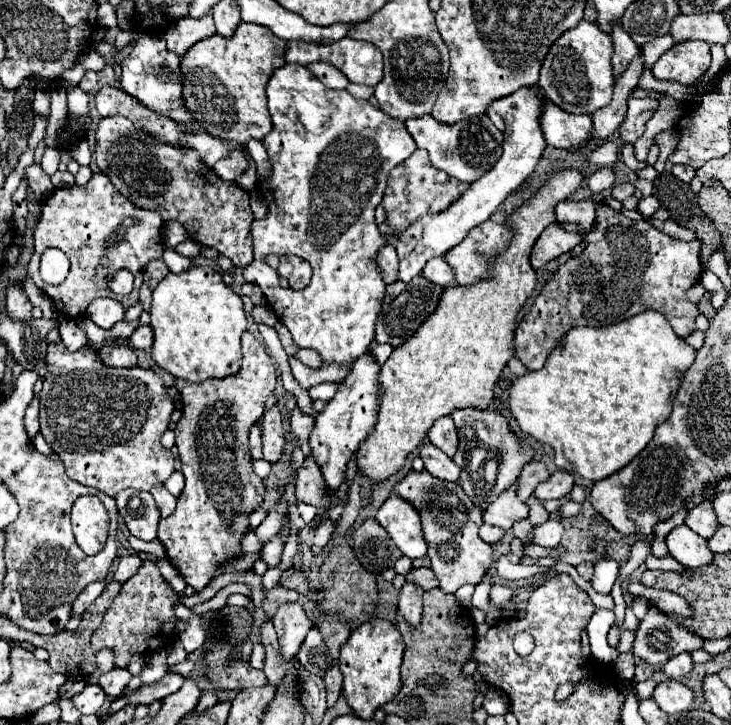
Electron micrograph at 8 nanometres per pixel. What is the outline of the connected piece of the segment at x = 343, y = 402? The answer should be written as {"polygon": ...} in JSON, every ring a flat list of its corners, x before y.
{"polygon":[[367,350,365,354,361,354,353,362,353,368,345,376,345,380,339,384,337,394,327,402,325,410,315,418,315,428,311,432,309,444,313,450,313,458,321,464,329,488,337,488,337,484,341,484,341,476,345,472,351,454,359,448,361,440,365,440,365,436,373,430,373,424,379,414,377,408,381,406,381,396,383,396,379,372,381,366,377,364,373,352]]}

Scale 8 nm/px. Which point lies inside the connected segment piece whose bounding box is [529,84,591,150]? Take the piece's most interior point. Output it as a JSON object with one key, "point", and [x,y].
{"point":[563,130]}

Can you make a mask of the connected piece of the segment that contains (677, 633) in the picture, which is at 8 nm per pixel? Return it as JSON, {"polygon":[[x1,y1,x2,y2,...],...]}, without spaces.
{"polygon":[[651,606,635,632,631,654,647,664,661,666,681,652,701,648,701,644,703,638,693,636,691,632,669,620,661,610]]}

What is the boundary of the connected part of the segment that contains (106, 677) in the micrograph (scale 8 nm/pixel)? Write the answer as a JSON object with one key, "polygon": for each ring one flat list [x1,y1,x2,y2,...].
{"polygon":[[113,668,111,672,107,672,107,674,103,674,103,676,99,678,99,686,105,690,107,696,117,698,117,696,123,694,123,690,125,690,127,684,129,684,129,680,131,680,131,674,129,674,127,670]]}

